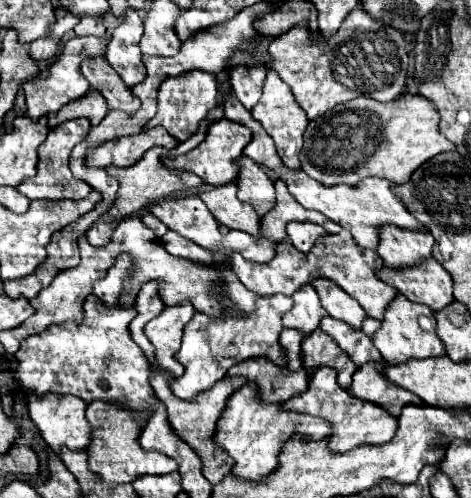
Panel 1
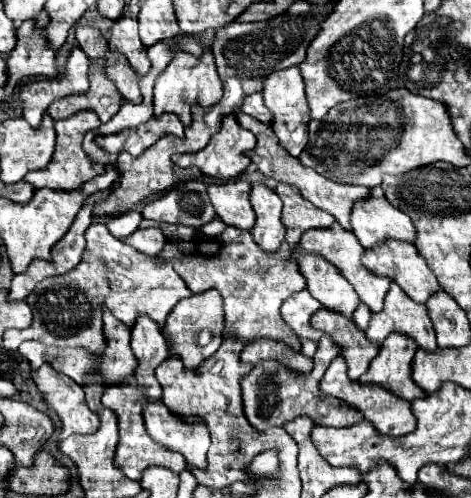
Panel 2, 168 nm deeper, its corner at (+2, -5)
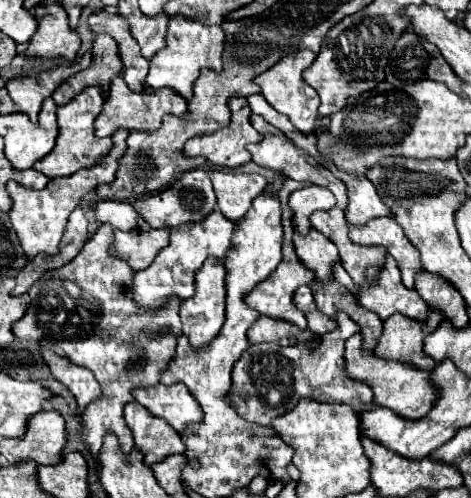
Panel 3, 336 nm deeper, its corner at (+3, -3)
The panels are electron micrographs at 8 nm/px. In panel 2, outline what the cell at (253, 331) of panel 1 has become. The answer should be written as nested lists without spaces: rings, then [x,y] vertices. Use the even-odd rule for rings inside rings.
[[[227,227],[215,239],[197,237],[187,243],[175,239],[167,241],[159,257],[173,265],[173,269],[185,279],[191,293],[203,293],[209,289],[217,289],[221,293],[225,311],[223,337],[239,339],[245,345],[259,337],[269,337],[285,343],[293,351],[299,351],[299,339],[285,327],[279,315],[281,303],[305,287],[305,277],[289,259],[289,251],[289,245],[281,243],[275,253],[265,253],[253,241],[249,231]]]

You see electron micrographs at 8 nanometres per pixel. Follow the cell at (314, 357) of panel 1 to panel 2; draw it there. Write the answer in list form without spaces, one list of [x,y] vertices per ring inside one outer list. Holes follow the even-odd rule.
[[[321,309],[311,317],[311,327],[333,339],[333,343],[339,347],[339,357],[343,357],[347,363],[347,375],[353,381],[365,373],[371,359],[379,353],[379,345],[369,343],[363,331],[359,331],[351,319],[341,317],[339,313]]]

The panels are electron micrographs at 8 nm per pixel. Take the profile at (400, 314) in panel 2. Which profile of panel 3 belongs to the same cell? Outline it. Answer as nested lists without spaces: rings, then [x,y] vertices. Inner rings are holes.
[[[386,255],[384,267],[380,269],[376,283],[360,287],[358,301],[368,311],[378,313],[380,319],[402,313],[406,317],[414,317],[416,321],[424,321],[428,313],[428,305],[424,303],[424,299],[420,299],[420,293],[416,289],[404,287],[400,269],[390,255]]]

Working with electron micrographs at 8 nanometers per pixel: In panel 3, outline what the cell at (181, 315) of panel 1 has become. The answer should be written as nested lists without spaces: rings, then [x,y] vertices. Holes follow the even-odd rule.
[[[208,259],[202,269],[196,273],[196,293],[194,297],[186,299],[180,305],[180,317],[182,317],[182,333],[190,339],[190,343],[194,347],[202,347],[206,343],[210,343],[222,323],[224,323],[224,299],[226,299],[226,287],[224,287],[224,259],[220,259],[220,263],[216,263],[216,259]]]

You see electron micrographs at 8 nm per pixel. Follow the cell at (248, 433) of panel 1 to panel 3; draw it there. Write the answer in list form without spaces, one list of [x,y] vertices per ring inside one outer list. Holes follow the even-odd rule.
[[[334,315],[338,327],[320,337],[318,347],[312,351],[308,343],[280,347],[276,343],[250,345],[232,369],[232,387],[228,399],[236,413],[252,423],[272,423],[274,417],[284,415],[302,397],[326,403],[348,403],[356,411],[372,401],[372,387],[348,379],[344,371],[344,343],[356,333],[356,323],[348,315]]]

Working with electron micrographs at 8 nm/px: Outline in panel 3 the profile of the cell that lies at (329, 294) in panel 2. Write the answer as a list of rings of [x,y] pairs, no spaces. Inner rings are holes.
[[[312,227],[308,235],[294,235],[294,247],[300,261],[316,273],[318,281],[326,283],[332,279],[332,265],[338,261],[338,249],[328,237]]]

